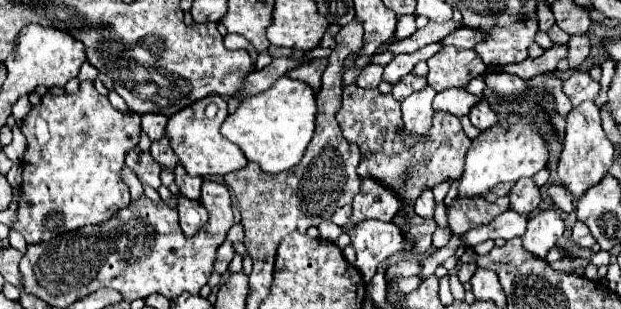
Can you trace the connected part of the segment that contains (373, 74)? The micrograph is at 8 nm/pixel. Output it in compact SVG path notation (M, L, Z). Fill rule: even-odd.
M367 65L361 75L357 77L357 85L361 89L373 89L381 83L381 75L383 75L383 67L381 65Z

